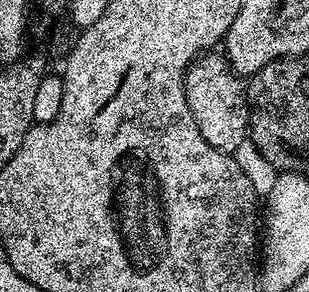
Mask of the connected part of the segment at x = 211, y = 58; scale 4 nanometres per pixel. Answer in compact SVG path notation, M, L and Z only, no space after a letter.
M212 49L200 54L199 58L187 68L185 77L185 97L189 101L189 113L201 129L201 137L213 145L213 149L233 153L246 140L251 126L251 110L247 108L245 83L236 75L228 63L226 54Z

